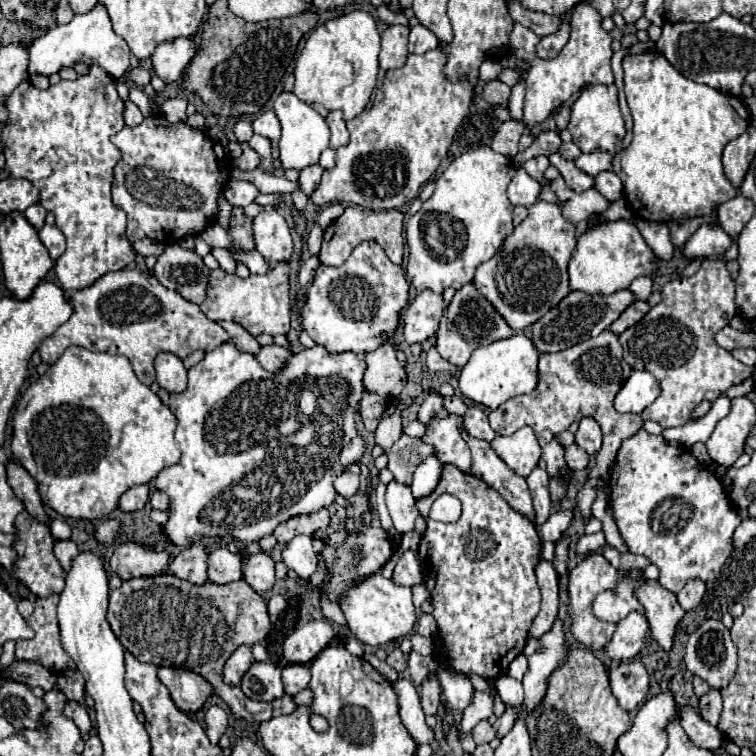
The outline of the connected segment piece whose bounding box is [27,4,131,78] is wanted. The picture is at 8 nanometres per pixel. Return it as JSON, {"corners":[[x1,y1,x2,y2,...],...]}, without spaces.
{"corners":[[97,4,87,14,73,16,71,22,59,24,55,28,49,28,39,40,33,42,29,50,29,74,55,74,63,66,73,66,75,62,83,64,97,64,105,68,113,78,123,76,129,70,129,58,131,52,127,48,127,42,113,32,111,18,107,16,107,10,103,4]]}

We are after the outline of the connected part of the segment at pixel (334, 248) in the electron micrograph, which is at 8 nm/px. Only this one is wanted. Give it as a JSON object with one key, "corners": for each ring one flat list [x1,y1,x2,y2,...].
{"corners":[[347,206,345,212,331,222,331,226,325,230,323,246,319,252,319,262,325,266,341,266,353,248,363,240,375,240,389,256,391,262,401,264,403,262,403,212,401,210,363,210,357,206]]}

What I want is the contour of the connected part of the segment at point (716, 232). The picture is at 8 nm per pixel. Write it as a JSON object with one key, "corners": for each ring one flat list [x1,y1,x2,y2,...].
{"corners":[[701,224,701,228,687,240,683,254,691,260,699,256,721,258,731,244,733,244,733,238,727,232,723,232,723,228,711,228,707,224]]}

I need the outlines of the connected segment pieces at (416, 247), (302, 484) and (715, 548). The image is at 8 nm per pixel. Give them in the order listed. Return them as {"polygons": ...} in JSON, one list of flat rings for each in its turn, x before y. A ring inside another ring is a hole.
{"polygons":[[[479,146,455,158,437,178,435,192,423,202,423,208,405,224,409,262,407,278,421,292,431,288,441,294,445,288,459,290,473,280,479,264,487,262,513,232,513,206,507,198,507,186,515,176,511,158]],[[225,342,225,344,217,346,215,350,207,352,205,358,189,370,189,386,187,386,187,390,183,394,171,394,169,408,171,408,171,412,177,418,175,440,181,446,181,460,177,464,173,464,171,468,165,468,163,472,159,472,159,476,155,478,155,486,169,496,169,510,167,510,169,520,161,526,167,542,171,542,171,544,175,544,179,548,185,548,185,546,191,546,193,542,197,542,197,540,201,540,205,536,209,536,209,538,233,536,233,538,241,540,243,544,253,544,253,542,261,540,263,536,271,534,279,522,285,522,285,520,289,520,293,516,299,516,299,514,313,514,313,512,319,512,321,508,327,508,329,504,333,504,335,502,335,496,337,496,337,492,333,488,333,480,343,470,347,470,349,464,359,462,359,458,365,452,365,444,363,444,361,436,357,434,355,422,353,422,353,416,355,416,357,406,359,406,359,402,363,398,363,392,365,392,363,382,361,382,363,380,363,374,365,374,365,368,367,368,367,364,365,364,363,356,359,356,355,352,331,354,331,352,327,352,327,348,323,348,319,344,313,346,313,348,309,348,309,350,303,350,299,354,291,354,289,360,287,360,287,364,285,364,285,368,283,368,283,372,279,372,279,374,265,372,253,354,239,352,231,342],[285,420,287,422,289,420,295,420,295,424,297,424,297,420,309,420,311,430,313,430,311,444,307,444,303,448,289,444,289,440,281,432]],[[637,430,631,438,623,440,617,452,609,488,613,516,623,542,627,544,629,552,647,556,659,568,659,584,663,588,677,594,691,578,701,578,707,582,719,576,721,566,733,550,731,536,741,524,741,518,733,510,719,478,711,470,701,466,689,450,667,444,663,436,653,436,645,430]]]}

